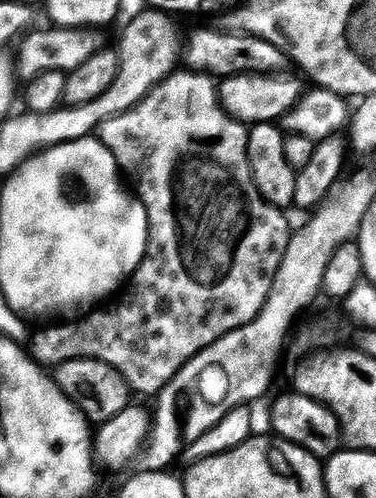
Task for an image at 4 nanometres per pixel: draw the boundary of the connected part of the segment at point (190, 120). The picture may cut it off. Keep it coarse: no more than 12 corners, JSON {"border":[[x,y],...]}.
{"border":[[214,78],[99,139],[149,242],[118,305],[46,324],[156,395],[255,320],[291,236]]}

